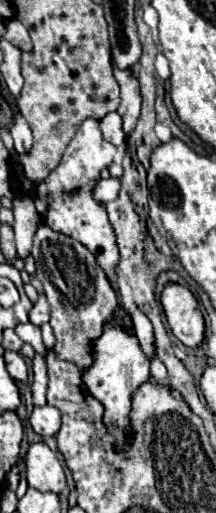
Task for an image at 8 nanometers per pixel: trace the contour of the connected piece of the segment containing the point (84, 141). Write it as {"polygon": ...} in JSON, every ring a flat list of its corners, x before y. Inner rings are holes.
{"polygon":[[86,118,80,124,72,142,68,144,58,168,52,170,50,176,46,180,42,180,34,190,34,204,36,204,36,210,40,212,44,224,60,234,66,234,66,236,82,242,96,256,98,264,104,268,110,282,112,282,112,270,118,264,116,236,108,222,106,210,102,208,102,204,98,204,92,198,90,192,94,190,96,182,100,180,100,170,106,168,114,160,114,154,116,154,116,146,112,146,110,142,106,142,102,138,98,120]]}

